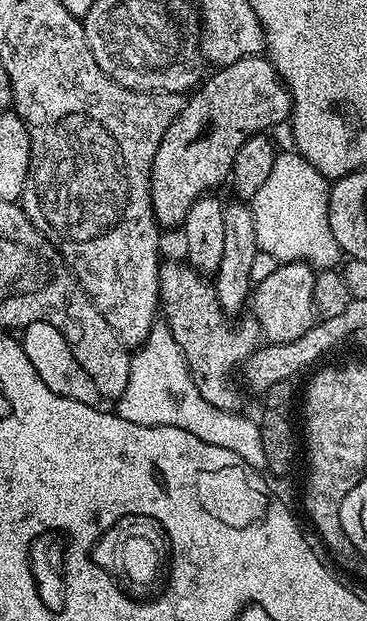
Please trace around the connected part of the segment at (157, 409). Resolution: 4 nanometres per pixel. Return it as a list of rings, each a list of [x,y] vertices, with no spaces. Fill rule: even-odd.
[[[156,321],[143,345],[132,353],[129,384],[125,384],[125,392],[121,392],[113,410],[133,424],[181,428],[207,444],[236,452],[254,470],[261,472],[267,467],[258,421],[254,417],[246,418],[243,412],[213,408],[213,404],[197,392],[185,356],[177,340],[173,340],[173,332],[169,332],[166,321]]]

